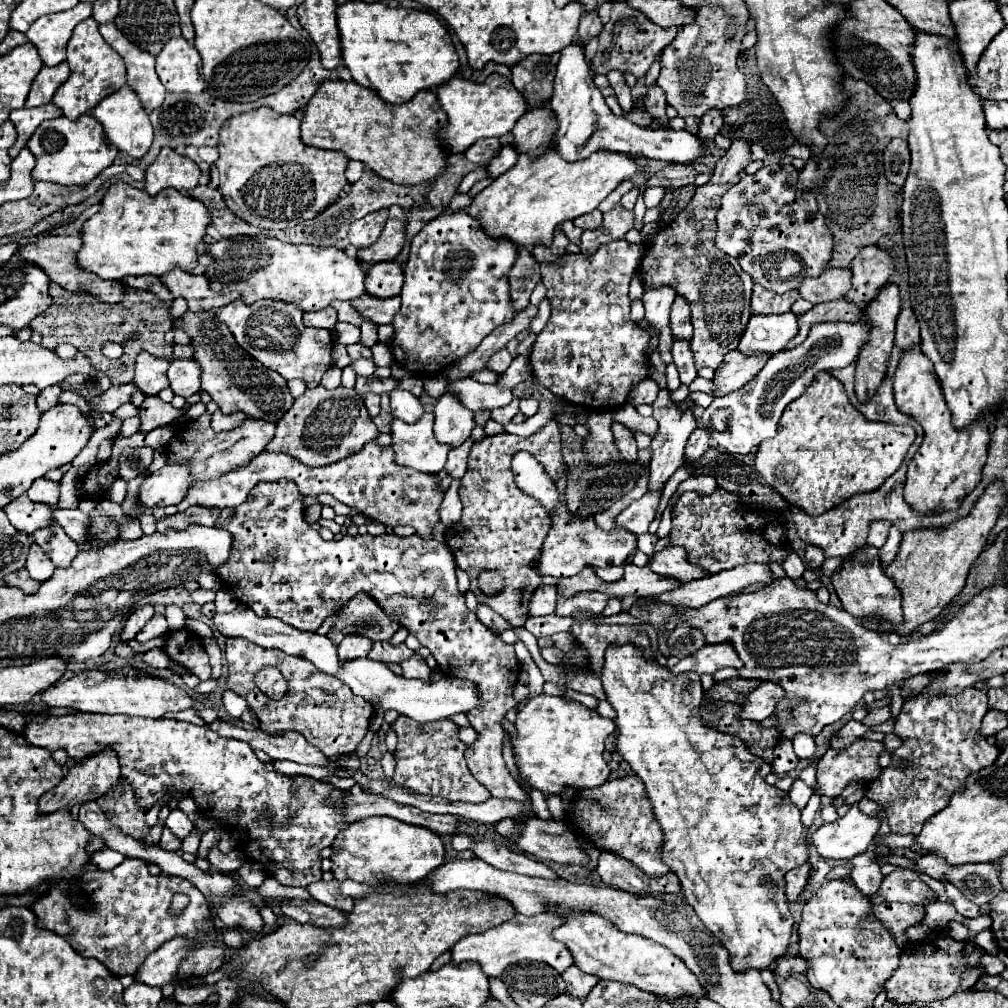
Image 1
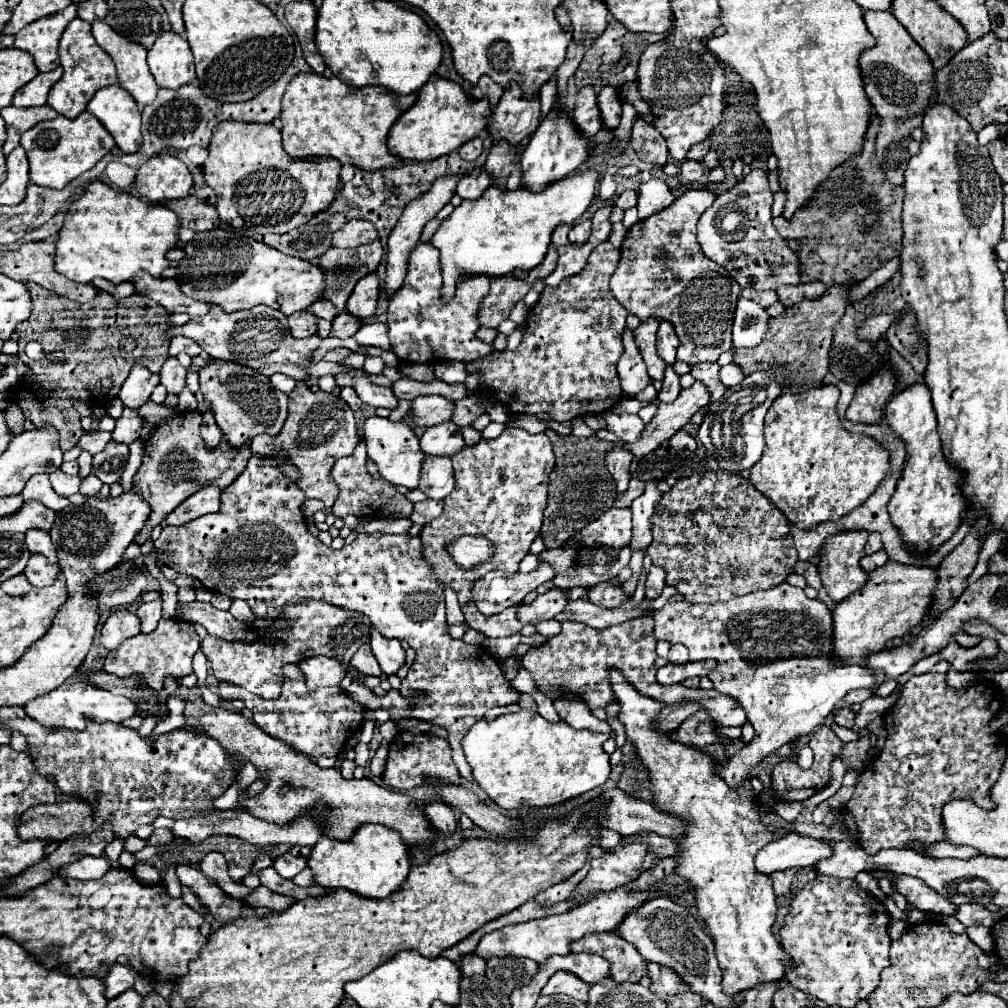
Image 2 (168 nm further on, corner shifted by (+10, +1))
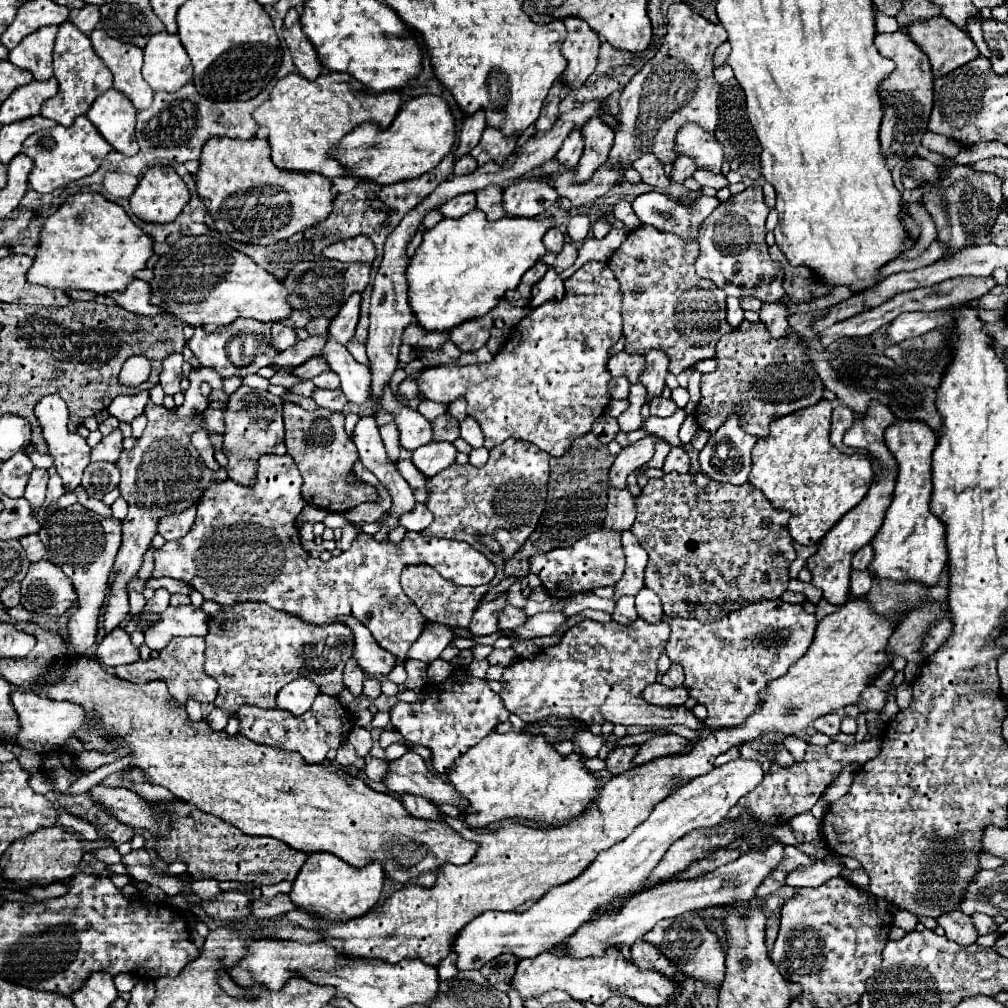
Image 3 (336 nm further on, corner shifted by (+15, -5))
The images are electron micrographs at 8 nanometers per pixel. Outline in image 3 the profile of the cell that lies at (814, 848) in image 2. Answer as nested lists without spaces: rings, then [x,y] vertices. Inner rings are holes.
[[[771,845],[767,851],[759,853],[759,851],[749,851],[749,853],[743,853],[737,861],[733,863],[727,863],[723,867],[717,867],[715,871],[711,873],[705,873],[701,877],[695,877],[695,879],[689,879],[689,881],[673,881],[673,883],[667,883],[667,885],[661,885],[661,887],[653,887],[653,891],[641,891],[637,895],[633,895],[631,899],[627,899],[625,907],[619,911],[619,913],[613,913],[613,915],[599,915],[599,919],[595,921],[589,921],[585,925],[579,927],[579,931],[575,931],[565,947],[571,951],[571,955],[577,955],[577,957],[589,957],[589,955],[603,955],[605,947],[621,947],[623,943],[625,945],[633,945],[635,939],[643,937],[647,931],[651,931],[661,919],[671,919],[671,917],[677,917],[677,915],[683,915],[687,911],[699,911],[699,909],[705,909],[705,907],[725,907],[725,905],[731,905],[735,901],[749,901],[755,897],[755,889],[757,885],[765,879],[765,875],[769,875],[773,871],[773,867],[777,867],[779,863],[783,861],[783,845]]]

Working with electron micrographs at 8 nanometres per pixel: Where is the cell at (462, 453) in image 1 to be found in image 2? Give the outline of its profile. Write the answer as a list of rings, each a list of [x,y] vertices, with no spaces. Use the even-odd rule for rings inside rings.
[[[426,457],[418,489],[430,499],[444,499],[454,489],[450,457]]]

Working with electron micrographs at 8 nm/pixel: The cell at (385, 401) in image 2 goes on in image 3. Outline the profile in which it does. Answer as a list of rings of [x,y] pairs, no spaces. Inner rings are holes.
[[[327,339],[319,357],[323,357],[329,369],[339,375],[341,389],[351,403],[361,405],[369,401],[369,367],[357,363],[345,345]]]

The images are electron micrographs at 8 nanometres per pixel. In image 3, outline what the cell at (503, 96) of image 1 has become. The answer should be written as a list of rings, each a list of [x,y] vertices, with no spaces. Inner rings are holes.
[[[421,95],[421,97],[405,101],[401,105],[397,117],[393,119],[393,123],[387,129],[379,129],[379,125],[371,123],[371,121],[361,123],[351,133],[347,133],[337,143],[337,147],[333,147],[329,151],[329,155],[345,167],[349,177],[357,177],[357,179],[371,181],[377,185],[391,185],[391,183],[405,181],[405,179],[417,179],[423,173],[429,173],[451,151],[453,143],[455,143],[455,121],[453,121],[453,115],[449,111],[447,101],[437,97],[437,95]]]

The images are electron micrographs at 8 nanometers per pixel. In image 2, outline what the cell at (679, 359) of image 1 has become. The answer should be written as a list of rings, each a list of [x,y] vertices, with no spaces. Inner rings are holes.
[[[666,365],[666,371],[664,371],[664,387],[662,391],[658,393],[658,401],[664,401],[664,403],[670,403],[678,397],[680,393],[680,375],[674,371],[674,365]]]

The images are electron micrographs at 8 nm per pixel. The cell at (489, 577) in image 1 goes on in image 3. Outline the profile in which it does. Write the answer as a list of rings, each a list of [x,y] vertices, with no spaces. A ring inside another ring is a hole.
[[[507,593],[499,595],[495,601],[491,603],[483,603],[477,607],[471,623],[469,623],[469,631],[473,637],[483,637],[483,635],[491,635],[497,633],[497,611],[501,611],[501,607],[509,605],[507,601]]]

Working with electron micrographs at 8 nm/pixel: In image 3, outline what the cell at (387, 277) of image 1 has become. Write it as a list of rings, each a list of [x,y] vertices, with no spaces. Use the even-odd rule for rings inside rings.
[[[351,295],[329,323],[329,337],[333,337],[337,343],[345,345],[347,341],[351,341],[355,325],[359,321],[359,305],[361,305],[361,295]]]

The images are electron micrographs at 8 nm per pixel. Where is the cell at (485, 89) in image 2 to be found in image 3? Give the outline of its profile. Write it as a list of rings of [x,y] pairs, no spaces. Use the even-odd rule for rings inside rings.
[[[477,111],[477,115],[471,115],[463,123],[463,131],[459,135],[459,145],[455,151],[455,159],[461,159],[463,155],[469,155],[471,149],[479,143],[481,133],[485,131],[485,115],[483,111]]]

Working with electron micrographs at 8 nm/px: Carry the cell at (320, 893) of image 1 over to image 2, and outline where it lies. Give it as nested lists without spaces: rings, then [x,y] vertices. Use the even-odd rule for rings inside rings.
[[[266,867],[260,871],[260,883],[266,885],[268,889],[276,891],[276,893],[282,893],[282,895],[288,895],[288,897],[294,897],[298,901],[302,899],[308,899],[308,897],[322,897],[326,893],[330,893],[330,889],[322,887],[322,885],[310,885],[310,887],[300,887],[296,885],[294,881],[290,879],[284,879],[276,873],[274,867]]]

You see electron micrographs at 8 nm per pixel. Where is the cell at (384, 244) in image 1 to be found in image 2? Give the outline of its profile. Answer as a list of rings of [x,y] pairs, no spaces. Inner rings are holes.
[[[380,239],[354,249],[338,249],[338,247],[328,249],[320,257],[320,263],[330,273],[330,279],[326,281],[326,293],[322,297],[330,299],[336,305],[336,309],[342,311],[356,281],[366,273],[376,271],[382,255],[384,249],[380,245]]]

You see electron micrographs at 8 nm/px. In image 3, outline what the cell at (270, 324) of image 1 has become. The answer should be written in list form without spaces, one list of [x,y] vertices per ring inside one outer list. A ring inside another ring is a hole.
[[[237,319],[225,329],[217,329],[213,333],[195,329],[195,335],[189,341],[189,349],[199,359],[201,367],[215,369],[223,377],[241,377],[249,373],[257,373],[261,367],[269,367],[277,351],[269,343],[269,323],[253,321],[253,319]]]

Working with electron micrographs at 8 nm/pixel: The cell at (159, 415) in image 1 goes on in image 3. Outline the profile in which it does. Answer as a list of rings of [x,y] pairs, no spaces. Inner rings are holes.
[[[119,429],[113,431],[111,435],[103,437],[99,441],[99,445],[91,449],[91,461],[111,461],[111,463],[115,463],[119,459],[121,451],[123,451],[121,441],[123,441],[123,435],[121,435]]]

